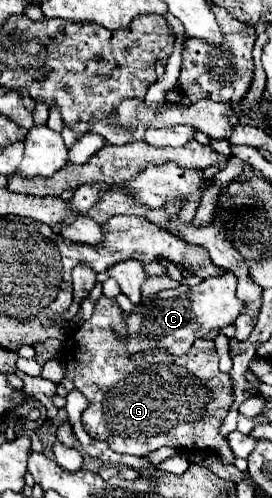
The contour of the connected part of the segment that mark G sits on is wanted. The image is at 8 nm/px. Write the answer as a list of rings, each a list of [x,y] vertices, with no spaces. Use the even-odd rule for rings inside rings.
[[[100,296],[94,314],[86,320],[66,342],[62,348],[62,364],[64,376],[70,378],[80,390],[86,400],[90,402],[88,408],[82,412],[82,426],[84,430],[94,436],[96,440],[106,442],[114,452],[132,454],[132,456],[146,456],[162,446],[182,450],[182,452],[202,452],[214,454],[228,464],[234,464],[236,456],[228,446],[228,438],[220,434],[220,426],[228,416],[234,404],[234,390],[230,374],[220,372],[218,368],[218,354],[212,340],[196,340],[192,350],[186,356],[172,356],[162,348],[128,354],[126,342],[120,340],[120,334],[128,334],[126,316],[120,312],[116,300]]]

